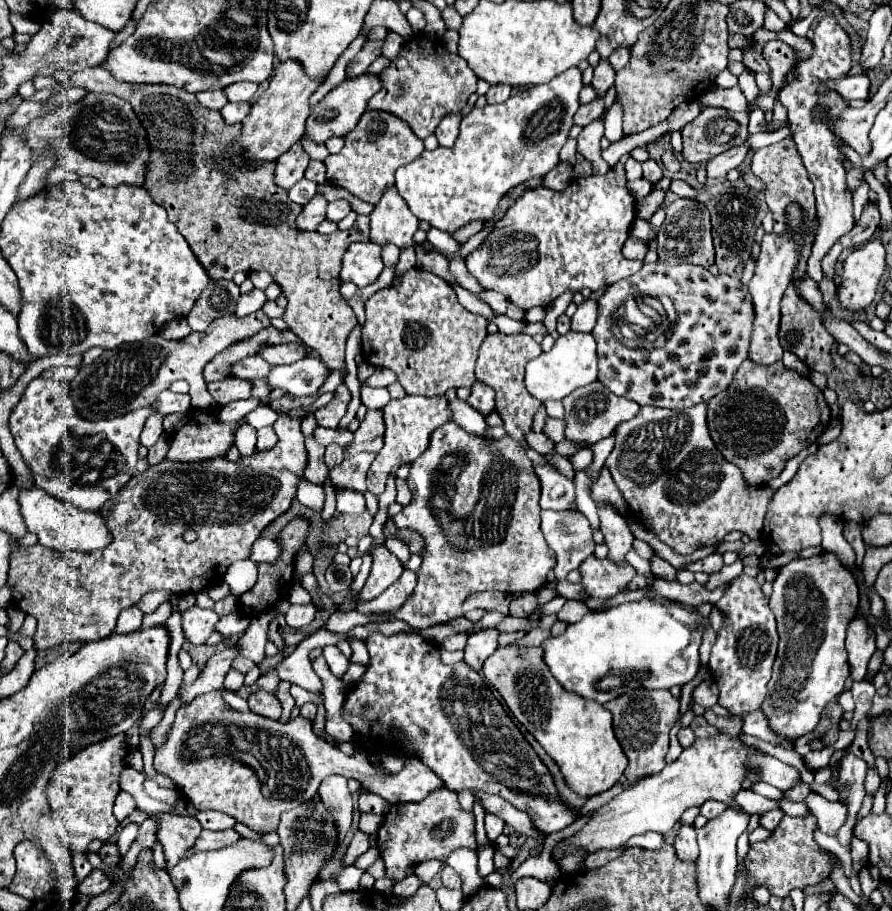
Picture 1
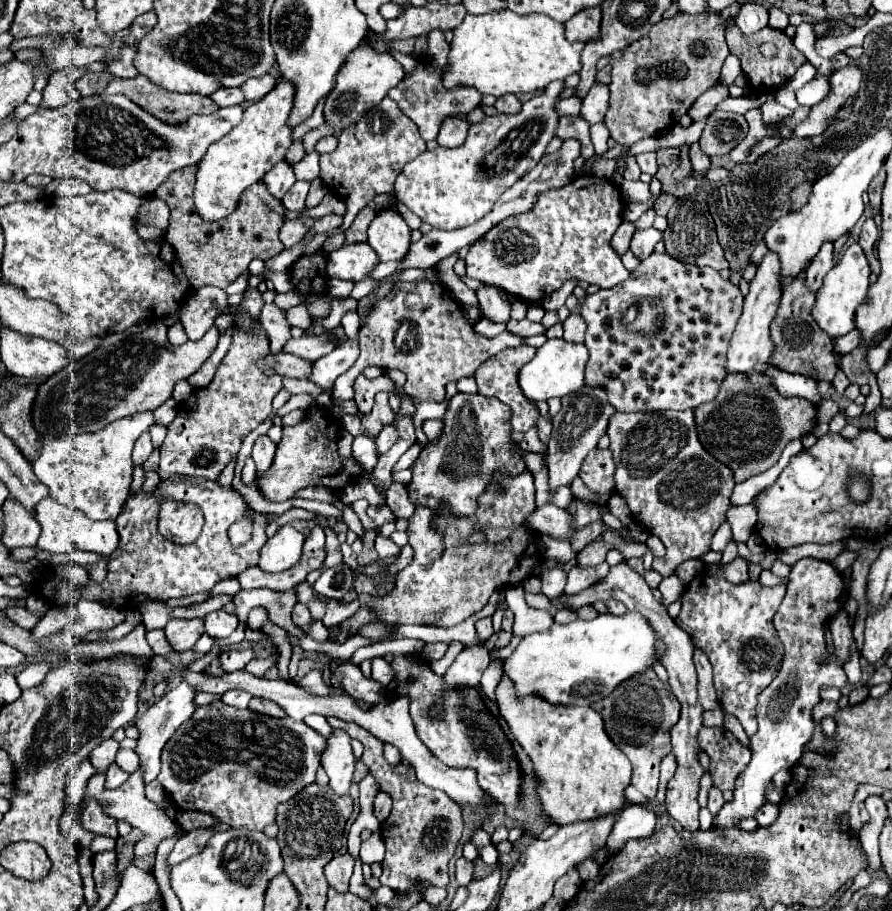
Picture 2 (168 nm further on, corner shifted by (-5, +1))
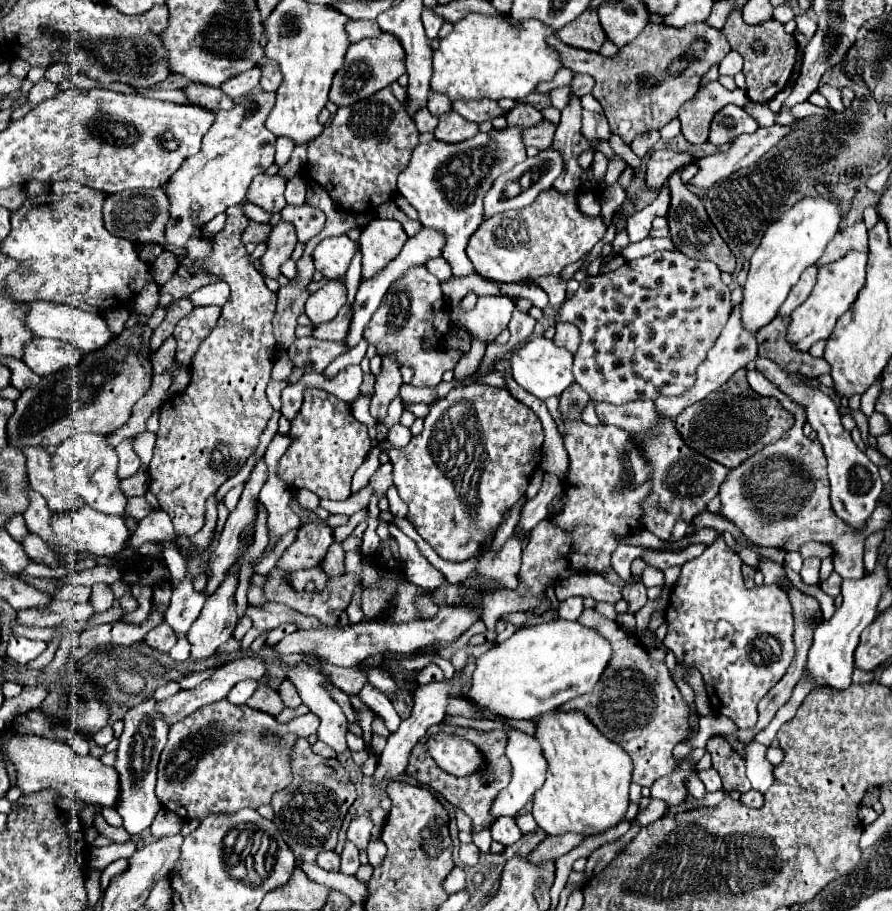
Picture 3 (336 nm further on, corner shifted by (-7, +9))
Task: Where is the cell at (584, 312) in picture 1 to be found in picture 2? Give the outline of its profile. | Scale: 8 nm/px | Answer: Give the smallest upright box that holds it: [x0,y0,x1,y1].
[562,313,586,343]

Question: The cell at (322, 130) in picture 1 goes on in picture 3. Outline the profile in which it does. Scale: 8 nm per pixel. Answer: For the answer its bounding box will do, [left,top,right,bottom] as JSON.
[330,33,406,107]

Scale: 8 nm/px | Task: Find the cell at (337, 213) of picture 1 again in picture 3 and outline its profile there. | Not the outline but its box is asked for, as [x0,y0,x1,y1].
[282,203,326,243]

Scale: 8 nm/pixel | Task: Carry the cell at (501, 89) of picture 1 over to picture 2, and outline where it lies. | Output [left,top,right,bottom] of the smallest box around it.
[496,95,522,115]

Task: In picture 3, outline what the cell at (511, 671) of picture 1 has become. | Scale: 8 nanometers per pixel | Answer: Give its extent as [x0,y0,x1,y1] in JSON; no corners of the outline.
[532,711,632,835]

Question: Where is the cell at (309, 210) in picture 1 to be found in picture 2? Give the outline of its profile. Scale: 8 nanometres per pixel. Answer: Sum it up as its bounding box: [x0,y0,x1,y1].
[280,217,314,249]

